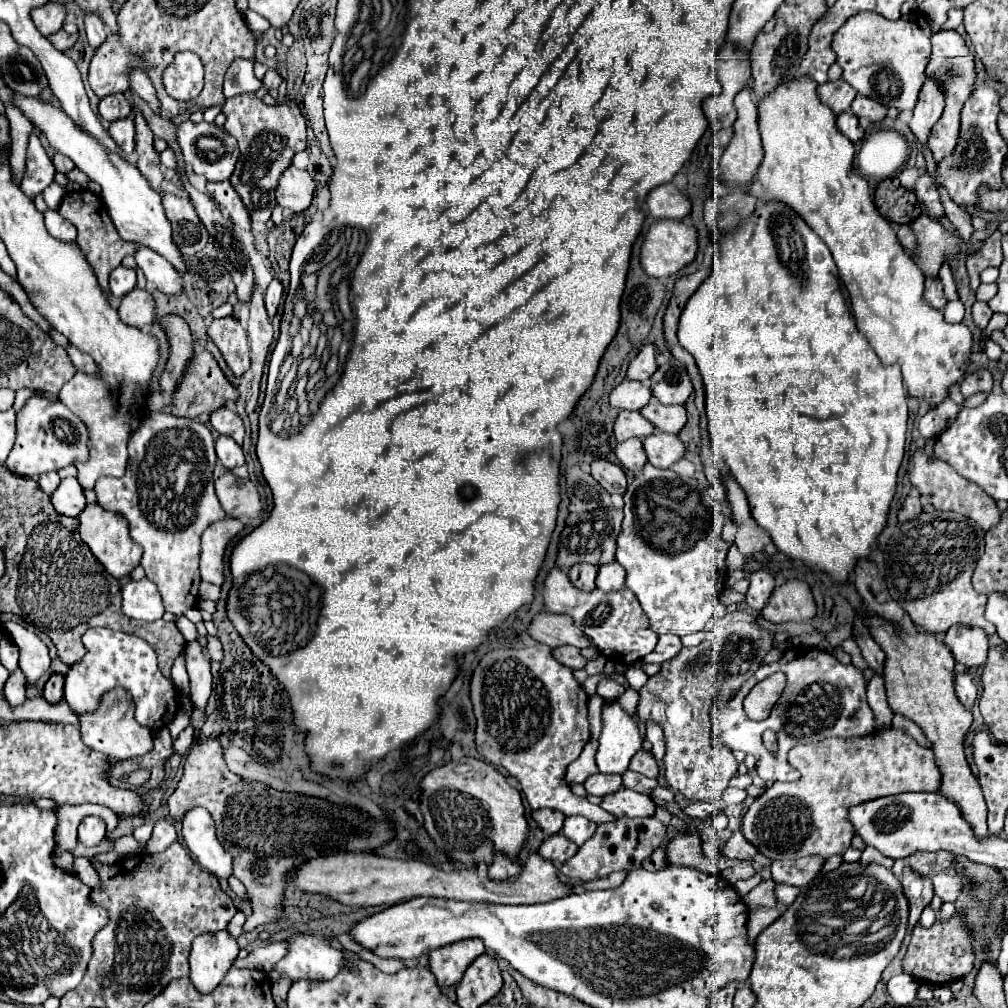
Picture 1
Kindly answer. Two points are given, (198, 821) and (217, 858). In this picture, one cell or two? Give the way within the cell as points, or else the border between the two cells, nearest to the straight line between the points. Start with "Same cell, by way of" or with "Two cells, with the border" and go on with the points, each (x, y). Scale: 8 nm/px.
Same cell, by way of (206, 840)

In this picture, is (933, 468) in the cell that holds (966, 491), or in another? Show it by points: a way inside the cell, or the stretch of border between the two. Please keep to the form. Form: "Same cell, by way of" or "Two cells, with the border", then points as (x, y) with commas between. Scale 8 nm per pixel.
Same cell, by way of (951, 479)

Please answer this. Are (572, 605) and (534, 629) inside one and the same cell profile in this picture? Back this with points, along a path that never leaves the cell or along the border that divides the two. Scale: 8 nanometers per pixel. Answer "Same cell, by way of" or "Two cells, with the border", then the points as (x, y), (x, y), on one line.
Two cells, with the border (545, 611), (547, 611), (547, 613), (554, 614), (567, 614), (570, 618), (572, 618), (573, 623), (590, 639), (590, 642), (592, 642), (593, 647)

